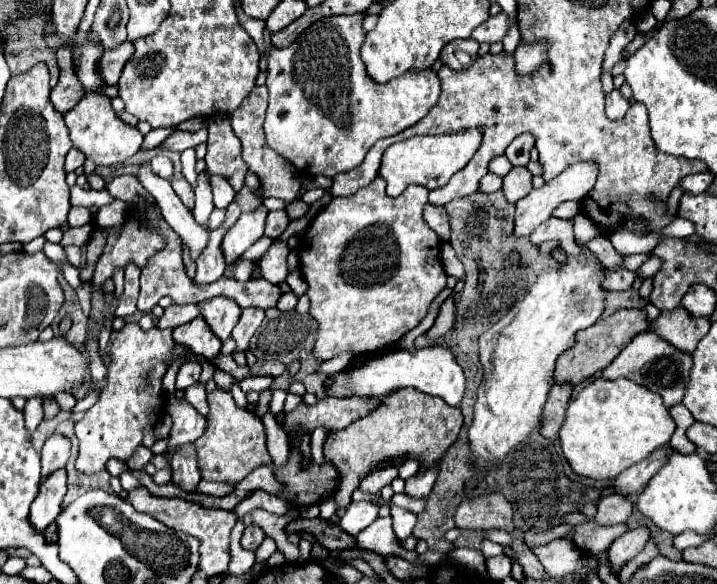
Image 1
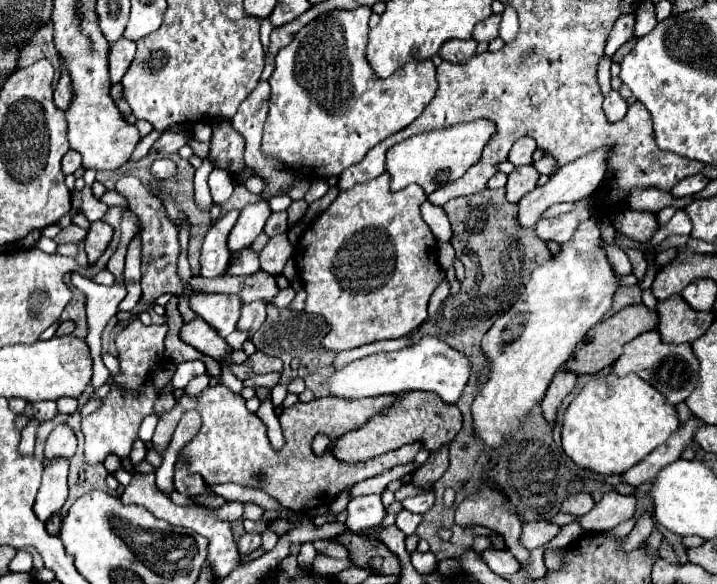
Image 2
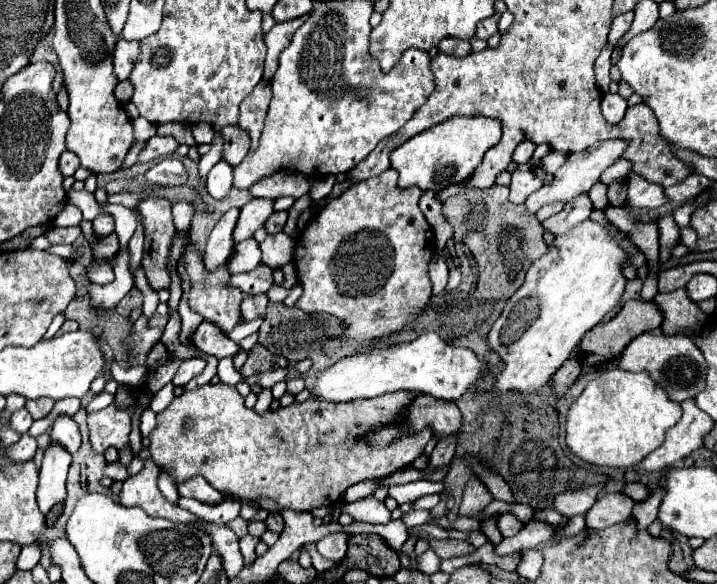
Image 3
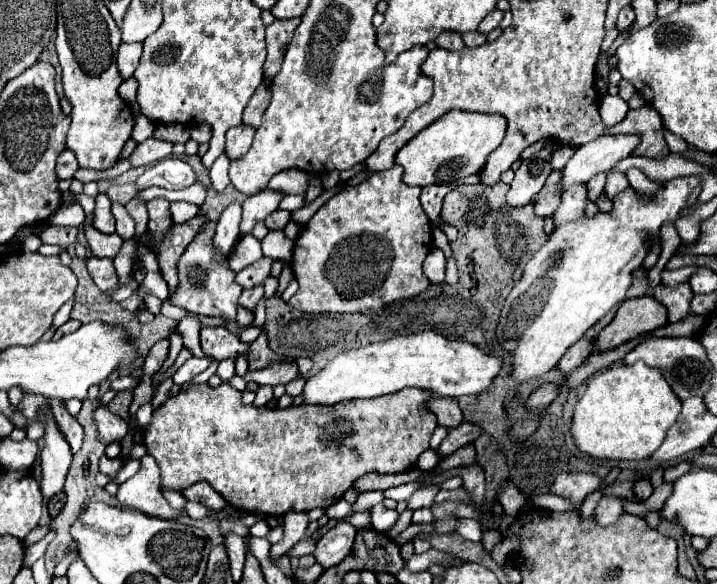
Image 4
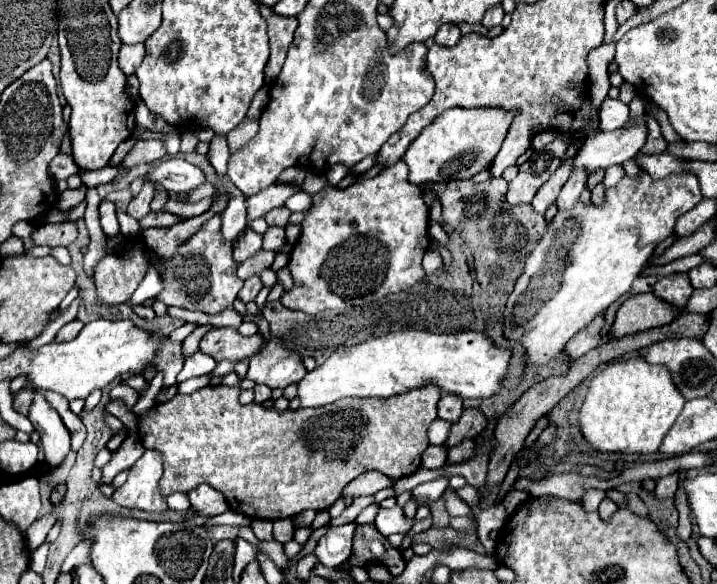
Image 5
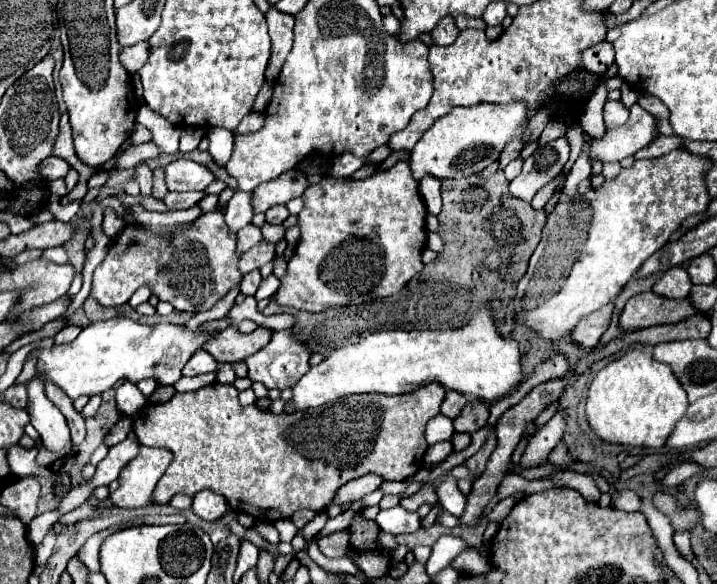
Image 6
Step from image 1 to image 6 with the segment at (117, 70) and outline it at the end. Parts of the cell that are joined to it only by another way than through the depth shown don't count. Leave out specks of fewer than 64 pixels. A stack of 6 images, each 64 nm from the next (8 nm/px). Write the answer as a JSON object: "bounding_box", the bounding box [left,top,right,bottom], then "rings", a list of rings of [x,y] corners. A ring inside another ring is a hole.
{"bounding_box":[120,42,150,72],"rings":[[[140,42],[132,48],[122,48],[120,52],[120,62],[124,64],[124,68],[128,72],[136,72],[144,66],[144,62],[148,60],[150,56],[150,48],[148,48],[148,42]]]}

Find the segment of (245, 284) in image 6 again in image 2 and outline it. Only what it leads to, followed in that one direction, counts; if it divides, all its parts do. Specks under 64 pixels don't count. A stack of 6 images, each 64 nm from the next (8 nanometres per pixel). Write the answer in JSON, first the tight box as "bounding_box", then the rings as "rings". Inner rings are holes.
{"bounding_box":[238,300,266,332],"rings":[[[256,300],[256,302],[244,304],[242,306],[242,316],[238,320],[238,328],[256,332],[262,326],[264,318],[266,318],[266,302],[264,300]]]}

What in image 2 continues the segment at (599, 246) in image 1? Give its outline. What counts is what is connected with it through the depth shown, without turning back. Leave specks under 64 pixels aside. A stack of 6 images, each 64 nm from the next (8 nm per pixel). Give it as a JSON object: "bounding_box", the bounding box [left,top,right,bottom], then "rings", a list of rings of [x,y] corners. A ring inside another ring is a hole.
{"bounding_box":[604,241,632,276],"rings":[[[604,241],[604,250],[606,250],[606,255],[608,256],[608,262],[610,262],[617,275],[624,276],[632,273],[632,265],[621,248]]]}

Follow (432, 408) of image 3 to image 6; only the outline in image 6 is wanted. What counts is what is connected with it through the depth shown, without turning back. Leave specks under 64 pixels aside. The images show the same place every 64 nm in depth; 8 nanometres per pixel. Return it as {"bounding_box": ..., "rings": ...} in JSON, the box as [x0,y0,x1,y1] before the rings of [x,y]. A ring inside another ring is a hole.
{"bounding_box":[442,390,466,418],"rings":[[[448,390],[444,402],[442,402],[442,414],[448,416],[448,418],[456,418],[462,410],[462,406],[466,404],[466,396],[460,394],[460,392],[454,392],[454,390]]]}

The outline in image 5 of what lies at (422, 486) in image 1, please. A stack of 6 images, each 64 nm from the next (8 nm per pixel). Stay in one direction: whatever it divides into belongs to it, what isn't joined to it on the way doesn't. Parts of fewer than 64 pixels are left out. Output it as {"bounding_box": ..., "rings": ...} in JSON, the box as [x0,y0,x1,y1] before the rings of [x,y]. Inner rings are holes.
{"bounding_box":[446,408,486,446],"rings":[[[466,408],[456,424],[450,428],[450,436],[446,440],[448,446],[454,446],[456,442],[464,438],[476,438],[486,426],[486,416],[476,408]]]}

